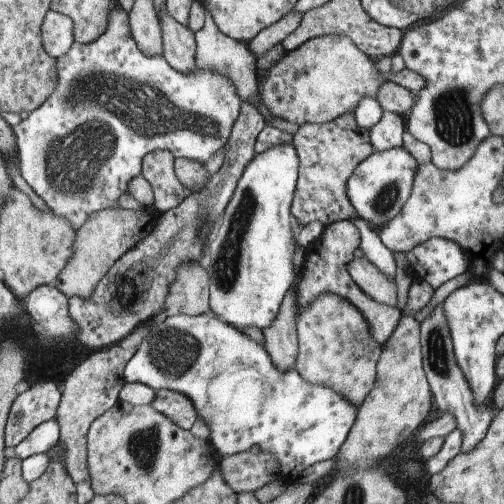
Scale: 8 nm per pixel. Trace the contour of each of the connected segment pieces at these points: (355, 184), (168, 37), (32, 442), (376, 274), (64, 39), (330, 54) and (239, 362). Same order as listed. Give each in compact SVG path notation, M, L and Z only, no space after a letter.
M390 148L386 152L374 152L352 172L346 184L346 196L356 210L356 214L366 220L374 228L384 227L394 219L404 207L404 202L410 196L414 174L418 162L412 154L402 148Z
M167 9L157 12L163 38L163 56L178 72L192 72L195 65L195 33L179 24Z
M55 419L46 421L36 426L32 432L20 442L14 450L14 454L22 460L36 454L47 453L56 448L60 442L60 428Z
M354 258L348 264L348 273L361 292L370 300L389 306L401 306L397 301L397 285L384 276L368 258Z
M50 10L41 27L41 40L48 56L60 59L74 44L73 21L64 14Z
M338 34L316 36L304 42L300 48L291 52L286 51L276 64L272 64L272 68L268 68L268 72L264 72L264 76L257 76L260 101L267 107L272 119L280 118L298 126L324 124L340 118L346 112L355 112L364 96L377 98L380 86L386 82L394 82L394 84L406 88L414 96L424 88L424 78L412 70L404 68L397 73L390 70L389 73L382 74L377 68L376 60L361 52L348 36L339 36Z
M183 313L176 314L176 316L168 316L164 322L150 323L148 326L148 332L145 333L144 340L141 341L140 348L136 350L132 359L125 367L125 382L126 383L138 383L144 384L149 388L156 390L170 390L190 398L198 417L203 422L206 422L208 430L212 432L210 434L209 442L213 445L218 455L233 456L240 452L250 450L252 446L259 446L261 452L270 452L276 456L276 460L280 462L280 474L279 479L285 484L294 484L302 476L302 472L306 468L311 468L318 462L331 460L336 457L336 454L340 452L342 444L346 441L346 438L355 422L356 416L358 416L358 410L360 406L352 404L350 400L346 400L344 396L340 396L338 392L334 392L332 388L328 386L322 386L322 384L311 384L306 382L300 377L300 374L294 369L290 372L280 372L276 370L276 366L272 364L268 352L261 339L256 335L249 335L249 333L238 332L236 328L228 326L228 324L222 322L216 315L212 313L200 314L199 316L189 316Z

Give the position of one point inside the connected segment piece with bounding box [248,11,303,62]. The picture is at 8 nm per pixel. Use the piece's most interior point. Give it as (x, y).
(266, 40)

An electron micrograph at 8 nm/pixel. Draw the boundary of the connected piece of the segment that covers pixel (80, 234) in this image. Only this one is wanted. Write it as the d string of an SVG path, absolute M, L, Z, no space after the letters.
M149 205L144 210L110 208L94 212L76 231L74 254L66 262L64 270L60 272L60 276L54 280L51 287L55 287L67 299L78 296L86 300L88 296L92 296L94 288L116 264L116 260L120 260L130 248L136 248L136 244L140 244L152 232L152 228L156 228L156 224L160 222L162 212L150 210L150 207Z

